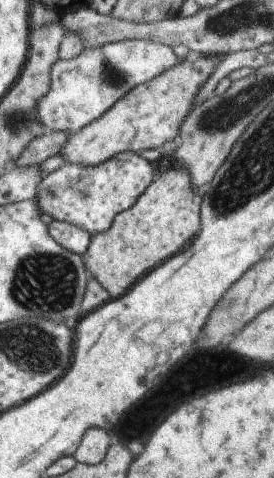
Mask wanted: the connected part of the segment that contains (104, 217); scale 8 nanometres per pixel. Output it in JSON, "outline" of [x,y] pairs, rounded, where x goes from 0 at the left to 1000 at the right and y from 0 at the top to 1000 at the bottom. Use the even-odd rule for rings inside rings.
{"outline":[[[482,316],[438,320],[358,349],[292,349],[234,341],[234,349],[182,362],[153,379],[139,425],[153,441],[190,450],[197,458],[285,471],[328,483],[336,492],[358,492],[401,483],[431,450],[482,437],[562,379],[569,370],[555,341]]]}

